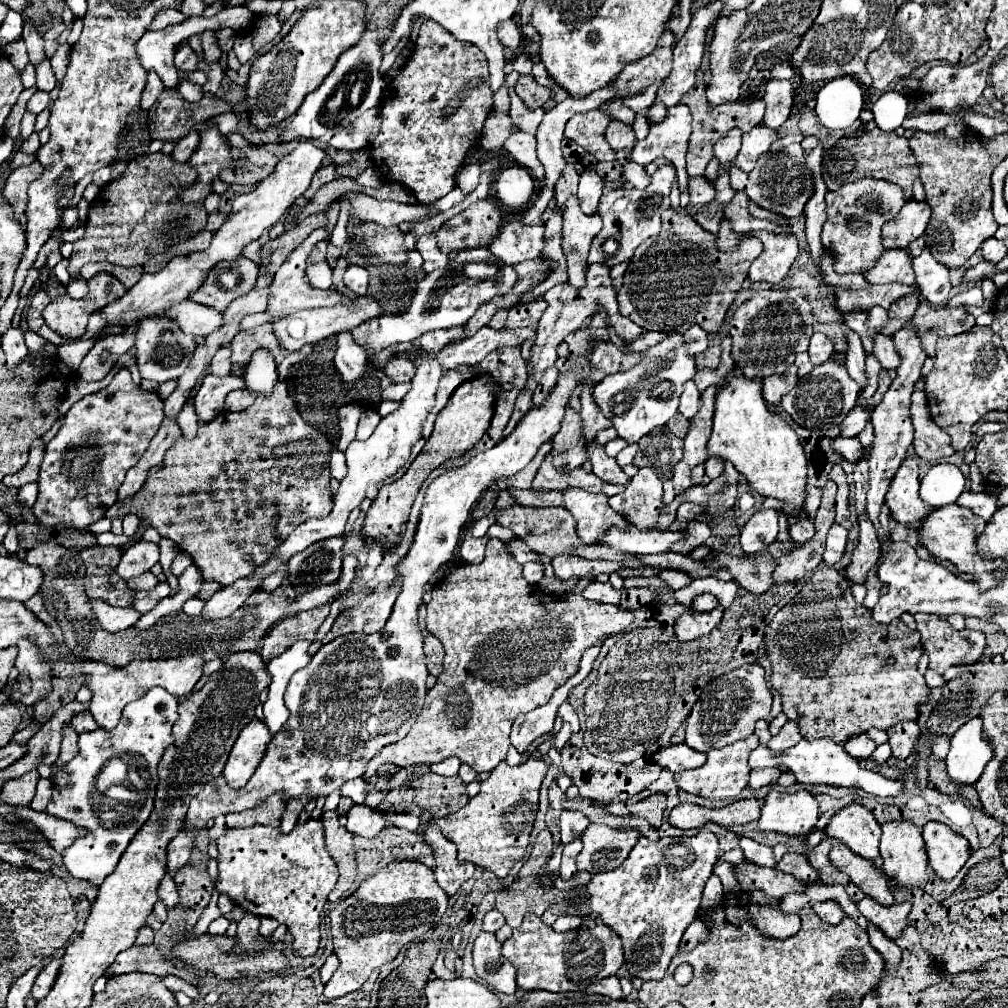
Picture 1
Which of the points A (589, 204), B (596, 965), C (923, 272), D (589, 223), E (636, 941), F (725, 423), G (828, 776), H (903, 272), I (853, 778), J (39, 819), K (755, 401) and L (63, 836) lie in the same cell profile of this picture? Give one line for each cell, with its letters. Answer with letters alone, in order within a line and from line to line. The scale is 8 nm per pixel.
A
B
C
D
E
F K
G I
H
J L

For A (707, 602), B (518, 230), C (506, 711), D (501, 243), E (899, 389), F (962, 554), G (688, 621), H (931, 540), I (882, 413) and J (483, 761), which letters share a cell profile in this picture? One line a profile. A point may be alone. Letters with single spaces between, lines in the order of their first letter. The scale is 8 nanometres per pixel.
A
B D
C J
E I
F H
G

